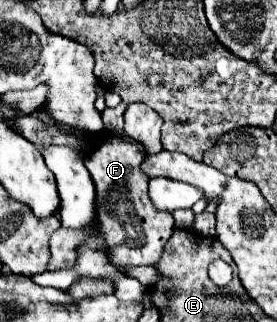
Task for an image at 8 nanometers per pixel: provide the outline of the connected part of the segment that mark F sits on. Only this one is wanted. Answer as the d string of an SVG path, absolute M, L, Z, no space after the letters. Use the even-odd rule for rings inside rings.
M113 135L91 157L85 159L85 167L95 181L95 209L99 213L99 231L107 237L107 253L111 253L111 265L117 269L129 269L135 265L155 265L163 253L165 243L173 233L173 215L163 213L151 205L147 185L149 177L141 171L145 159L143 145L127 135Z

